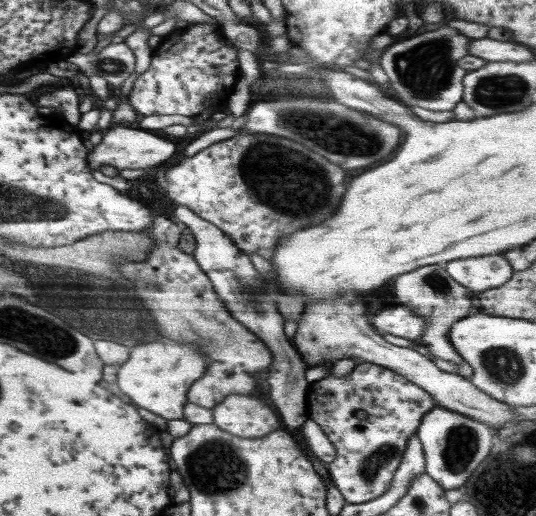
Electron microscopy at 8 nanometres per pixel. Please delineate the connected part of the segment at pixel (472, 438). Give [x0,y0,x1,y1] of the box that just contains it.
[416,403,495,490]

